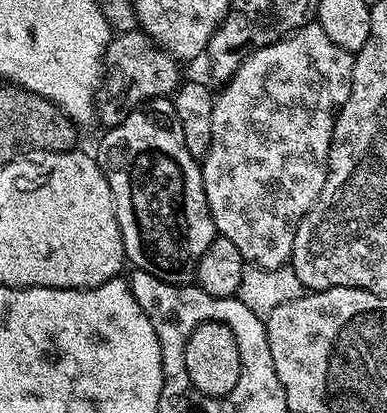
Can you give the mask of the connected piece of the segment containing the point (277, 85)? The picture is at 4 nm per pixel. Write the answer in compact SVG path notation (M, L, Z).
M311 22L296 29L284 39L251 52L245 62L236 70L236 74L225 81L223 88L226 89L215 95L214 109L212 110L212 146L208 150L205 160L201 161L200 164L204 194L208 198L208 206L214 219L217 235L228 238L228 242L235 244L236 250L240 250L242 259L247 265L255 268L280 268L289 261L298 223L302 221L307 210L314 205L320 190L324 190L326 163L332 142L334 117L338 115L338 110L343 102L350 97L353 73L354 56L352 53L336 46L332 42L332 38L328 38L328 34L324 34L324 30L317 22Z

